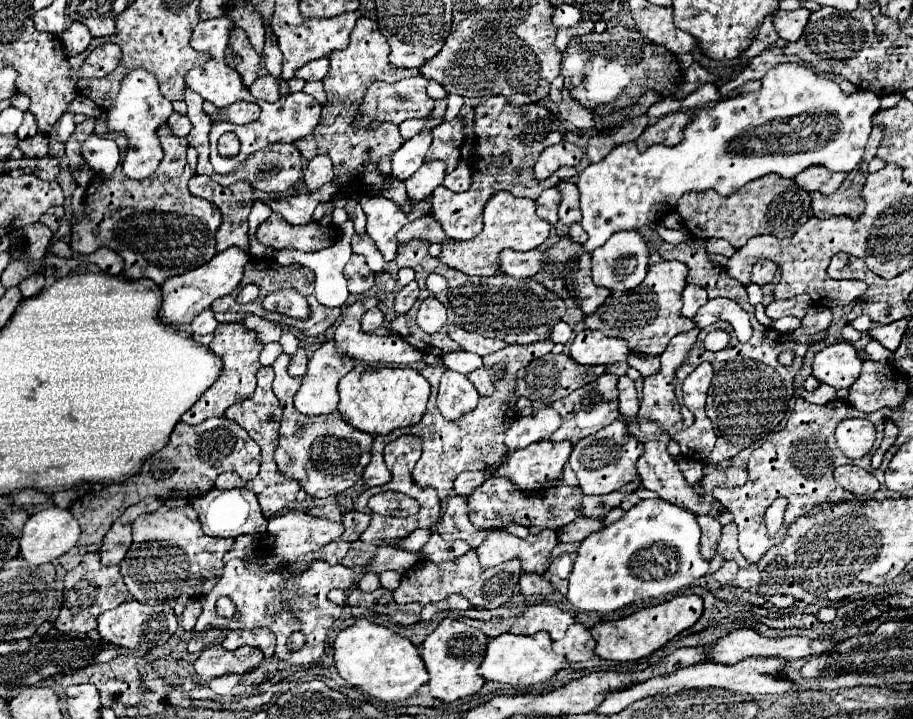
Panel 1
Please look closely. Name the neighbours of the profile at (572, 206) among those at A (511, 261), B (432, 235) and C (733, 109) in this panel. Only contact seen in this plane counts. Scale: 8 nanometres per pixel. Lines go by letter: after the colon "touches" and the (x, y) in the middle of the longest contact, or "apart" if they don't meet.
A: apart
B: apart
C: touches (579, 202)

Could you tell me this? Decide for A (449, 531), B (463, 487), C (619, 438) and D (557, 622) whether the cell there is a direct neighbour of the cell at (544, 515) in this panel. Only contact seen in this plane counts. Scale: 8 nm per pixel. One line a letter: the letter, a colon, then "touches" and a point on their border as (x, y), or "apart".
A: touches (470, 520)
B: touches (478, 486)
C: touches (605, 493)
D: apart

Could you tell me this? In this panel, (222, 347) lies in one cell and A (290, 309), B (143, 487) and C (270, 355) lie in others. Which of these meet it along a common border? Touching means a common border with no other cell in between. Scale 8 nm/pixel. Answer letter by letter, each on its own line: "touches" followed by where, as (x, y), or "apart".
A: apart
B: touches (201, 421)
C: touches (259, 355)

